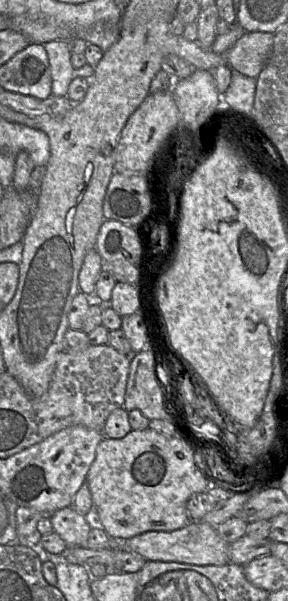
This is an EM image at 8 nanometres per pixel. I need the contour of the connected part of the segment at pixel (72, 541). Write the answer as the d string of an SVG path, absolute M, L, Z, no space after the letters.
M72 507L44 516L50 516L53 531L65 541L68 547L86 547L90 530L95 524L92 517L82 516Z

